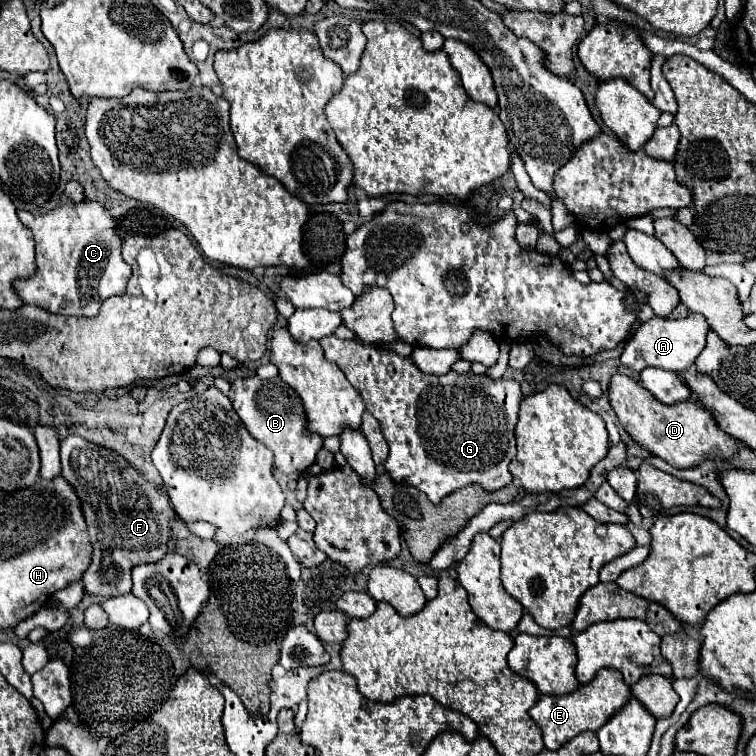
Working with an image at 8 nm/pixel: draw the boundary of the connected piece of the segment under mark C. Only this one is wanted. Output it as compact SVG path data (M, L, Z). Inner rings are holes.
M67 201L63 205L57 205L53 211L43 215L33 215L29 211L17 211L23 225L27 225L33 231L35 237L35 275L15 279L15 293L29 305L43 307L51 313L61 315L85 315L95 317L101 301L105 301L111 295L119 295L125 291L127 281L131 277L131 265L127 265L121 257L121 243L123 239L117 235L117 223L111 211L101 201Z

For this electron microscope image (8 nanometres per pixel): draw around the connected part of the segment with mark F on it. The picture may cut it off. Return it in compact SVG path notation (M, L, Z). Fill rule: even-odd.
M71 435L61 441L61 467L61 475L77 489L93 545L93 561L83 573L83 595L109 599L127 593L131 589L131 569L141 563L155 563L167 553L169 519L173 517L173 509L167 505L167 497L151 483L147 483L143 475L139 475L123 457L101 445L89 443L79 435Z

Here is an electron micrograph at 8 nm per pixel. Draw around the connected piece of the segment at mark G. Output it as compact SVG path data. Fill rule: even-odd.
M323 337L321 341L321 347L325 351L325 357L329 361L335 361L343 373L347 375L349 383L359 391L359 395L363 397L365 401L365 407L367 411L373 413L373 417L379 417L379 425L381 425L381 431L389 443L389 457L385 461L385 469L389 471L389 475L393 477L393 481L397 483L403 483L403 485L413 485L417 487L419 491L423 491L433 503L439 503L443 497L447 497L449 493L465 487L465 485L481 485L483 489L489 489L489 491L495 491L495 489L501 489L503 485L511 483L513 481L513 475L509 473L509 463L515 459L515 425L517 425L517 411L519 411L519 403L523 399L523 393L521 393L521 387L515 379L491 379L489 375L479 377L475 373L455 373L455 371L449 371L445 375L427 375L423 373L421 369L417 369L417 365L409 359L409 357L401 357L397 355L395 351L391 349L385 349L385 347L379 347L379 345L371 345L371 343L365 343L365 341L359 341L359 339L353 339L353 341L345 341L345 339L339 339L339 337Z

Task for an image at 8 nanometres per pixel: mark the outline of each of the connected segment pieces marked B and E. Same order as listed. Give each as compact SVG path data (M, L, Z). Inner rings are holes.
M235 379L231 383L229 399L251 437L255 437L259 443L273 451L275 469L285 475L293 475L303 473L315 463L315 457L323 447L323 437L319 437L319 433L311 433L305 427L307 415L303 413L303 401L299 401L299 395L291 387L287 387L283 379Z
M601 669L593 681L579 685L569 695L539 695L535 707L529 709L529 715L541 727L545 747L555 751L583 731L597 731L619 707L625 705L629 697L631 691L625 685L621 673L617 669Z

